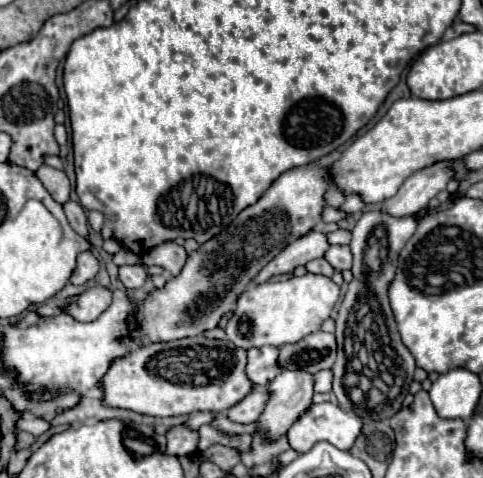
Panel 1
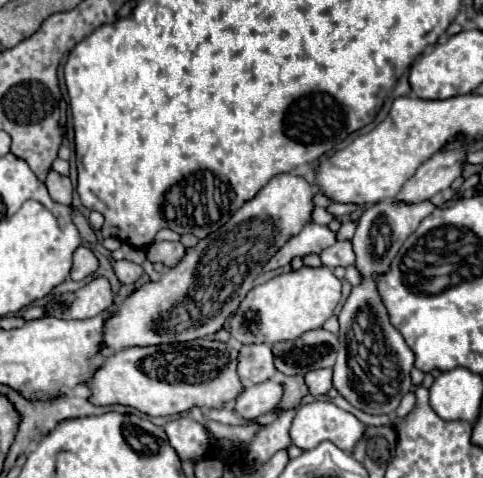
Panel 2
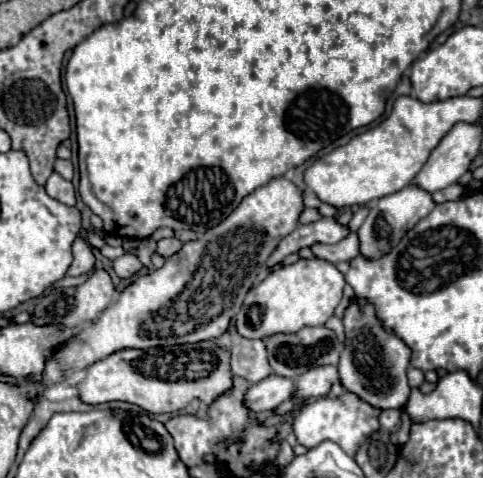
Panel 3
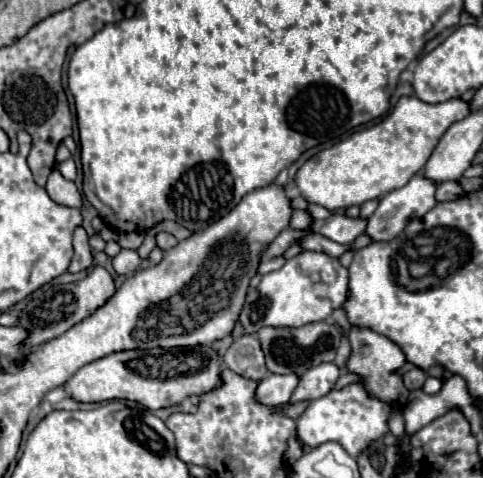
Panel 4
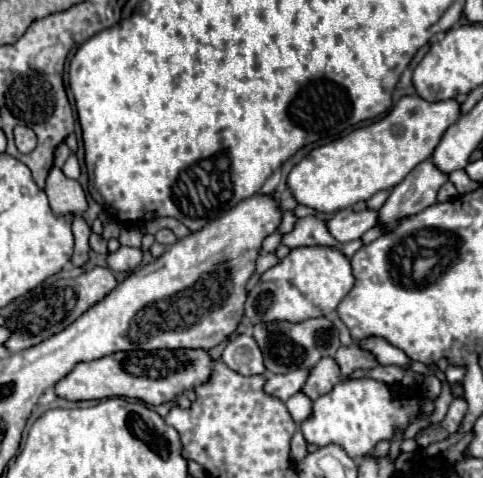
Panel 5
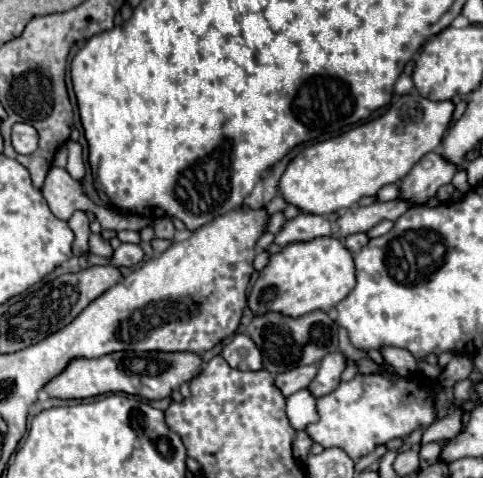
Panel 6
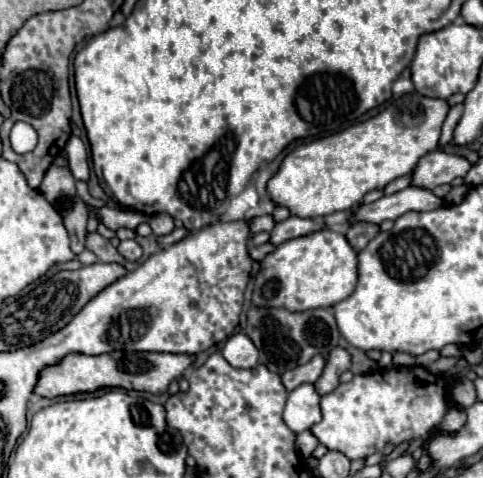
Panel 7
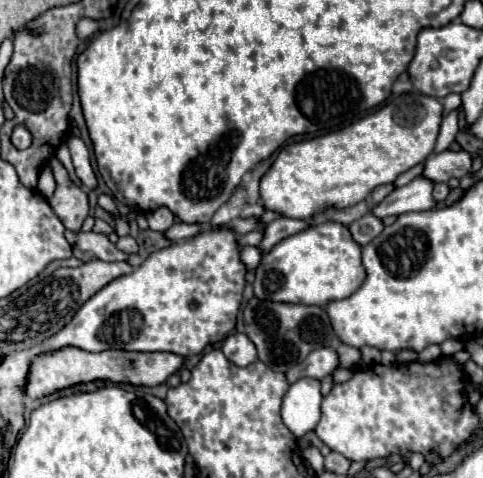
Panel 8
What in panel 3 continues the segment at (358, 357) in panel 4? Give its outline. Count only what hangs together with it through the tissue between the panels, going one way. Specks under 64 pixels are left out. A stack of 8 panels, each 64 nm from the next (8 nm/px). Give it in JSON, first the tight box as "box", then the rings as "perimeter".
{"box":[338,300,410,410],"perimeter":[[[352,300],[352,304],[348,306],[344,314],[344,328],[346,346],[340,354],[338,364],[344,388],[380,410],[402,408],[410,394],[410,386],[406,380],[406,370],[410,364],[408,346],[398,336],[386,332],[374,314],[374,308],[362,300]]]}

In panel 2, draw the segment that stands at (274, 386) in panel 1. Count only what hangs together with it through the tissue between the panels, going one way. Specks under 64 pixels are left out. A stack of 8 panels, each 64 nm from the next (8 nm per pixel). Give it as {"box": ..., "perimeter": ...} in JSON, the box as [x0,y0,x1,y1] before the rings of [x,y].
{"box":[278,376,308,408],"perimeter":[[[286,376],[286,378],[282,378],[282,386],[284,386],[284,396],[282,396],[282,402],[278,404],[280,408],[298,406],[302,396],[308,394],[308,388],[306,388],[302,376]]]}

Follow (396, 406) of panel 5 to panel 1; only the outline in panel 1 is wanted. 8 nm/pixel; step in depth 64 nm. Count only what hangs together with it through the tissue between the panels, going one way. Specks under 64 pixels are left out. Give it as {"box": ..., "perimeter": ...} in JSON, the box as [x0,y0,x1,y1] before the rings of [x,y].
{"box":[288,404,362,454],"perimeter":[[[312,404],[296,424],[288,430],[290,446],[302,454],[316,442],[330,442],[340,450],[350,450],[362,430],[362,422],[354,412],[344,412],[338,404]]]}

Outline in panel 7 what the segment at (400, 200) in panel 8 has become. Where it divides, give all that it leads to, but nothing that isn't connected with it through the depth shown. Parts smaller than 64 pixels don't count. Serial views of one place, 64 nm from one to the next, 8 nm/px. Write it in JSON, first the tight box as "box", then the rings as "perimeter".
{"box":[356,186,442,224],"perimeter":[[[408,186],[396,194],[384,196],[372,204],[358,204],[356,206],[356,220],[366,220],[380,224],[382,220],[396,220],[404,212],[416,210],[416,212],[426,212],[426,210],[436,210],[442,206],[442,200],[436,198],[428,188],[420,186]]]}

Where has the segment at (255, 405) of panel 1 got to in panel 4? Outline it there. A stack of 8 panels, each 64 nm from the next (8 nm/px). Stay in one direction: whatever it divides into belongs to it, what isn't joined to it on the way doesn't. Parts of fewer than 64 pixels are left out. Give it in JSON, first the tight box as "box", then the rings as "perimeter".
{"box":[256,374,300,406],"perimeter":[[[270,374],[264,380],[260,380],[256,396],[262,404],[268,404],[268,406],[278,406],[280,404],[282,406],[290,400],[294,388],[298,386],[298,380],[300,380],[300,376]]]}

